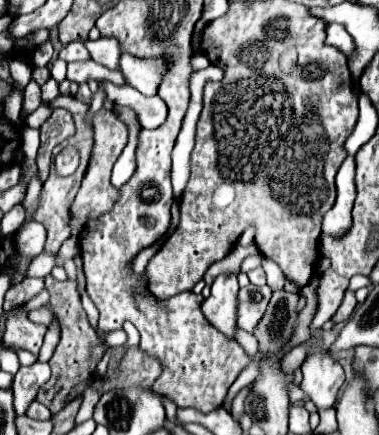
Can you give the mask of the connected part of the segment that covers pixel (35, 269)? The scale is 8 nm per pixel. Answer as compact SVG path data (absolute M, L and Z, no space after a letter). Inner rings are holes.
M43 252L41 256L37 256L37 258L31 262L31 266L29 266L29 270L27 270L27 276L43 278L43 276L51 274L51 270L53 270L53 266L55 266L55 258L57 258L57 256Z

